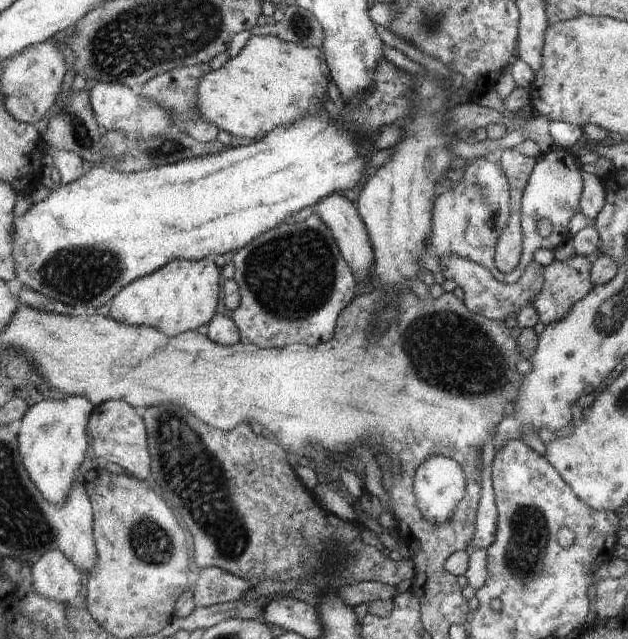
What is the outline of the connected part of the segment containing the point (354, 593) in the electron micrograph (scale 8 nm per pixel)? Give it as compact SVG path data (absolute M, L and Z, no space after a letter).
M366 581L355 585L342 586L337 589L338 599L342 599L348 607L355 607L366 601L393 600L401 594L398 586L384 585L380 582Z

